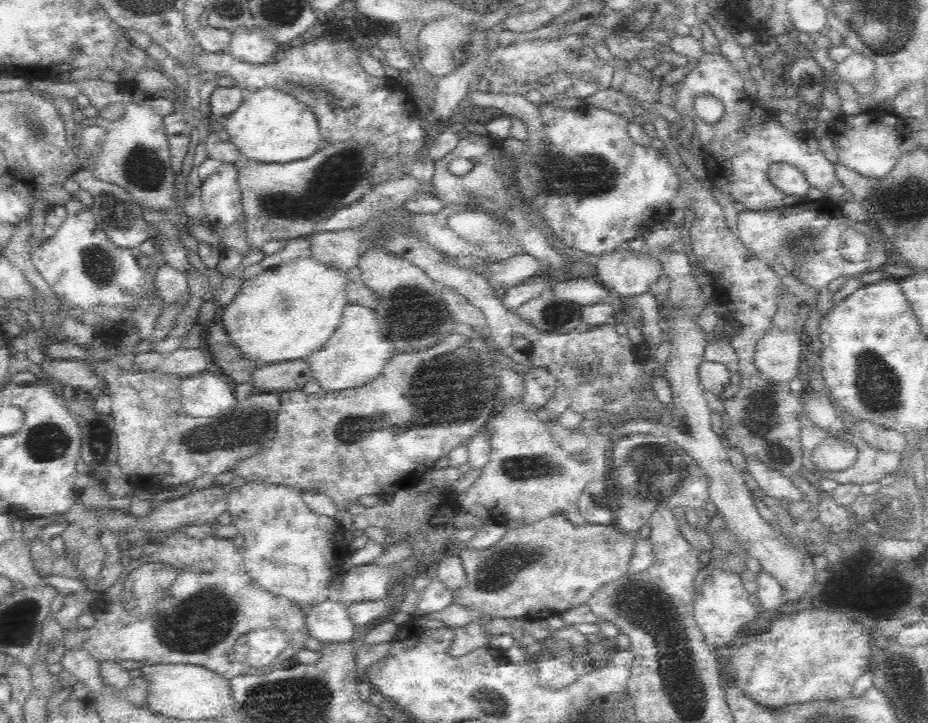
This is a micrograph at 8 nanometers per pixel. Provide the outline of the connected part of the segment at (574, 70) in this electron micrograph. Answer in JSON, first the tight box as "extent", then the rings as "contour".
{"extent":[483,32,614,103],"contour":[[[584,32],[578,34],[566,34],[557,39],[542,38],[538,36],[533,40],[515,40],[510,44],[499,45],[489,54],[484,62],[485,68],[483,77],[489,82],[488,90],[494,94],[523,94],[529,90],[539,90],[542,93],[542,100],[549,100],[552,103],[559,102],[562,98],[579,98],[582,101],[598,90],[610,88],[614,67],[612,63],[603,61],[596,55],[594,47],[597,40],[589,37]]]}

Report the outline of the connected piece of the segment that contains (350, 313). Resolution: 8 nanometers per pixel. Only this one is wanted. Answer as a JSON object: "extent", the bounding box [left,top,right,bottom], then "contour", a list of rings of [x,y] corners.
{"extent":[306,306,396,392],"contour":[[[346,306],[340,318],[336,332],[324,347],[306,358],[313,379],[328,392],[344,391],[372,382],[396,354],[392,342],[380,332],[374,310],[364,306]]]}

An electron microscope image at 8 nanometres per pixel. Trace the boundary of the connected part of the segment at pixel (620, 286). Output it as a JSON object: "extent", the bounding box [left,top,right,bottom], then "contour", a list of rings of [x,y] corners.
{"extent":[596,251,663,296],"contour":[[[610,251],[602,254],[598,264],[596,264],[596,272],[598,278],[602,282],[602,286],[606,287],[608,292],[614,290],[612,294],[620,294],[620,296],[638,296],[648,292],[650,284],[654,284],[660,275],[663,274],[659,259],[646,252],[618,252]]]}

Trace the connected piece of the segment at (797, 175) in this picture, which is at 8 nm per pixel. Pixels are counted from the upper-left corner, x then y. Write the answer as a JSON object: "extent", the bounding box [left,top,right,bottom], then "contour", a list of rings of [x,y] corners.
{"extent":[767,162,811,198],"contour":[[[787,162],[771,164],[767,172],[770,182],[784,194],[798,195],[806,198],[811,187],[804,177],[804,173]]]}

